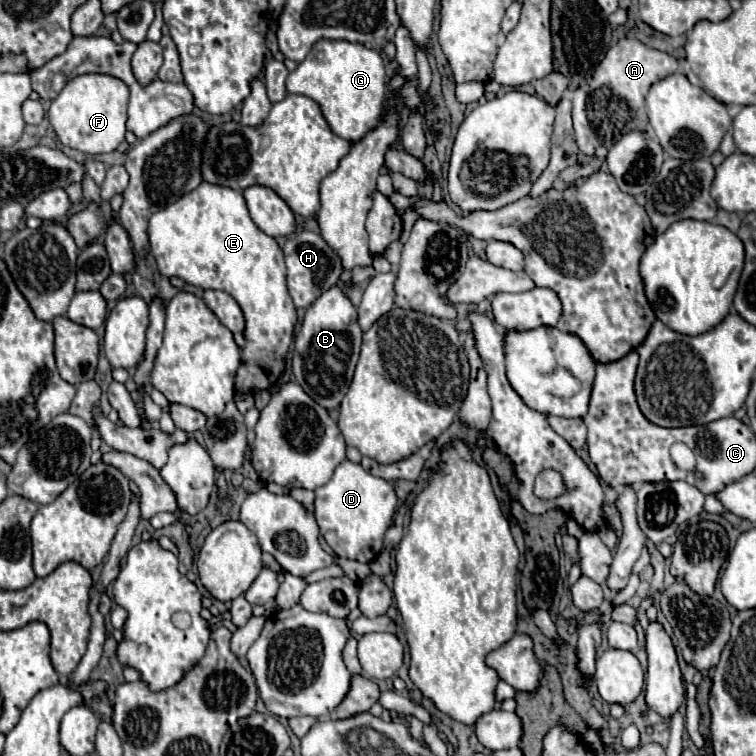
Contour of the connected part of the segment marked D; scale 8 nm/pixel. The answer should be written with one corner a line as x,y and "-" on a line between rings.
344,460
334,470
334,476
314,492
314,516
322,536
332,546
332,550
348,560
372,562
382,550
384,534
390,528
396,512
398,500
394,494
394,486
382,478
368,474
360,464

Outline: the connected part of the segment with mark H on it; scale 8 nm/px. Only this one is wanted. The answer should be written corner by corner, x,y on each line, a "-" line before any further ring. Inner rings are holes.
314,232
292,234
292,236
288,236
282,250
284,250
286,268
288,268
288,274
286,274
288,292
290,292
296,308
310,306
322,292
326,292
328,288
338,284
340,272
342,272
340,258
338,258
338,254
334,254
334,250
330,250
330,246
322,240
320,234
314,234

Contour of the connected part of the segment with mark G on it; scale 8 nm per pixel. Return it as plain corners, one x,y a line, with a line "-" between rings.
320,40
314,50
298,64
294,72
286,78
286,88
290,94
304,94
312,98
320,108
330,126
330,130
348,140
358,142
372,128
378,126
386,96
386,70
382,56
376,50
368,50
362,44
352,44
346,40

